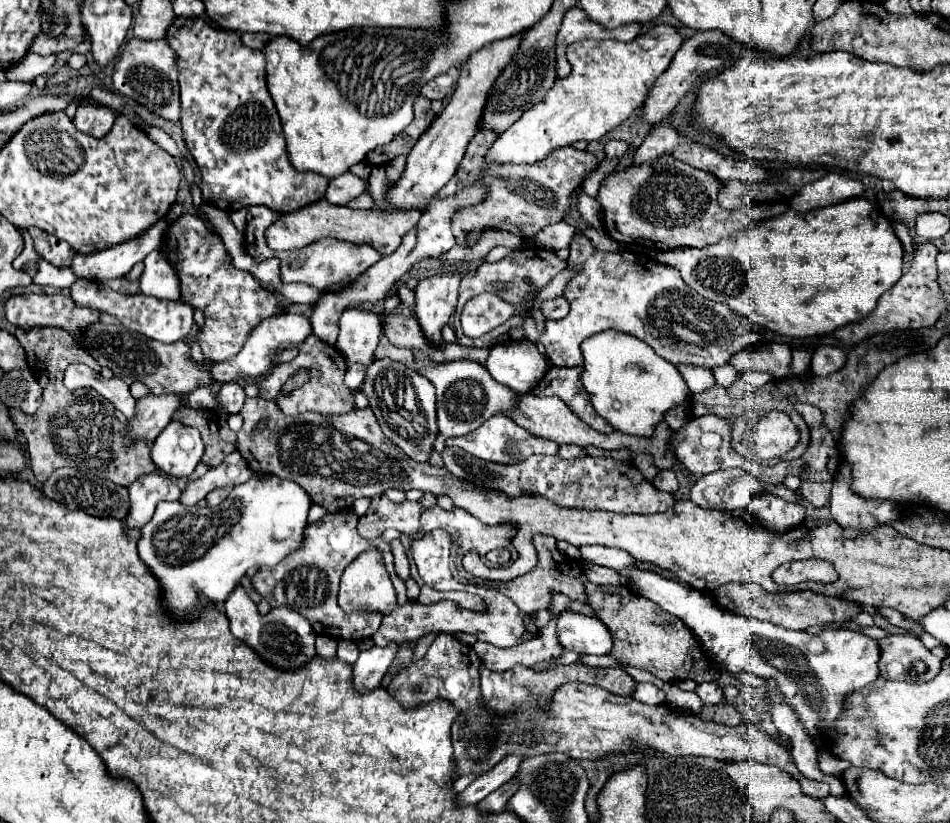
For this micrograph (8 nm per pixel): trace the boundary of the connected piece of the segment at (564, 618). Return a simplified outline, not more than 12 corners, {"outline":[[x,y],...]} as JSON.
{"outline":[[578,612],[556,616],[564,650],[608,654],[612,638],[602,620]]}

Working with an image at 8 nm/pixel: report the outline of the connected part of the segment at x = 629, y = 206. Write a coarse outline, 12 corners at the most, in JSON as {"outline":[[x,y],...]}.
{"outline":[[664,154],[612,172],[608,236],[706,248],[788,210],[718,206],[722,182]]}

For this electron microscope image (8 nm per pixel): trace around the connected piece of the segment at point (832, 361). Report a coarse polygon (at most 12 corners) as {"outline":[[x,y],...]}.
{"outline":[[818,346],[812,372],[830,376],[846,364],[838,346]]}

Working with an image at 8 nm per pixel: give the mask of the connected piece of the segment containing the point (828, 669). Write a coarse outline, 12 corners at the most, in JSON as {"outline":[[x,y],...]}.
{"outline":[[636,566],[620,584],[682,618],[720,670],[774,678],[820,752],[876,640],[794,632]]}

